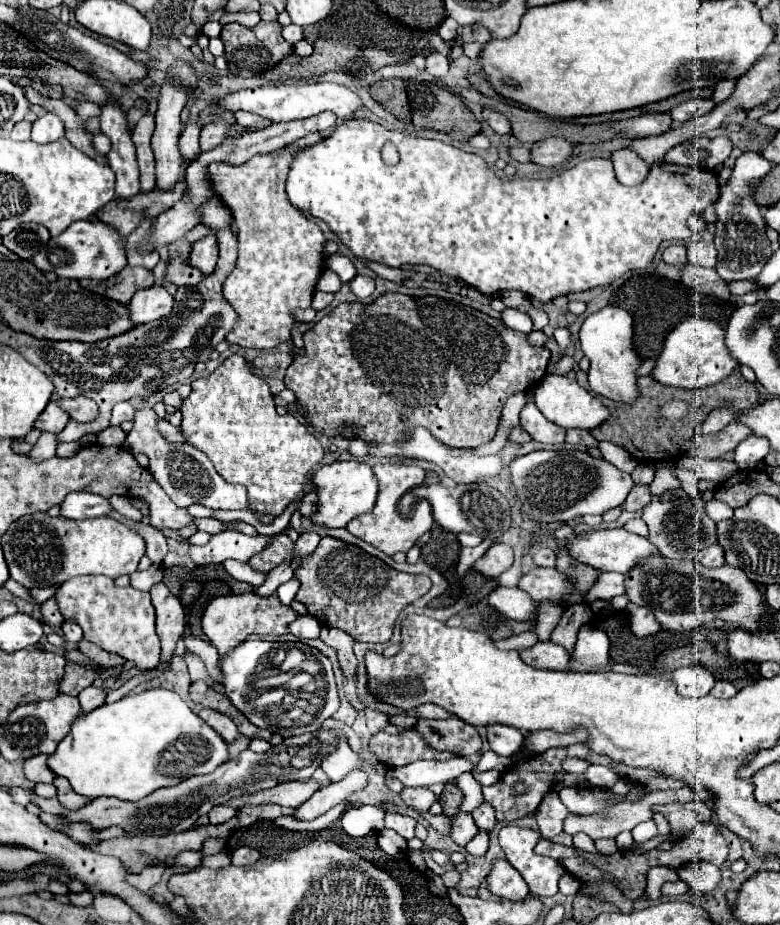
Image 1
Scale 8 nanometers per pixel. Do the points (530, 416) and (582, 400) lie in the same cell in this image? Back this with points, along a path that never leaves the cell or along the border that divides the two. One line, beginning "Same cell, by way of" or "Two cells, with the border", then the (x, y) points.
Two cells, with the border (533, 398), (537, 408), (545, 415), (545, 418), (548, 418), (551, 422), (556, 422), (561, 428), (566, 429)

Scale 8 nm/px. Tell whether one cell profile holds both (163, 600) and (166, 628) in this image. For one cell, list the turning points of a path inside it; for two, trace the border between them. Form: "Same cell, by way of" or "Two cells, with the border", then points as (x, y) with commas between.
Same cell, by way of (163, 616)

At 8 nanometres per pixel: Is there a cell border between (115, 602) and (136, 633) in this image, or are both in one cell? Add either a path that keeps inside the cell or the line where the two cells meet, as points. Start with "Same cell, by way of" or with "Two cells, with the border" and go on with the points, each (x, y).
Same cell, by way of (140, 631)

